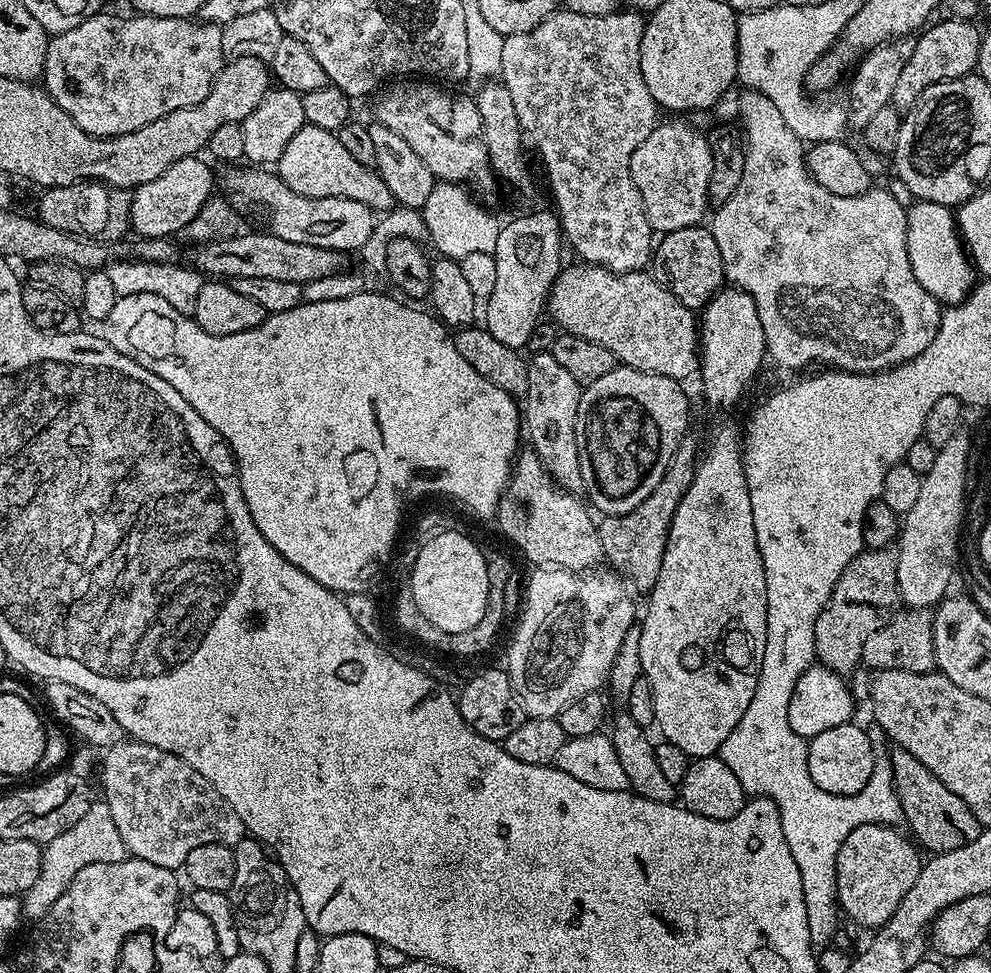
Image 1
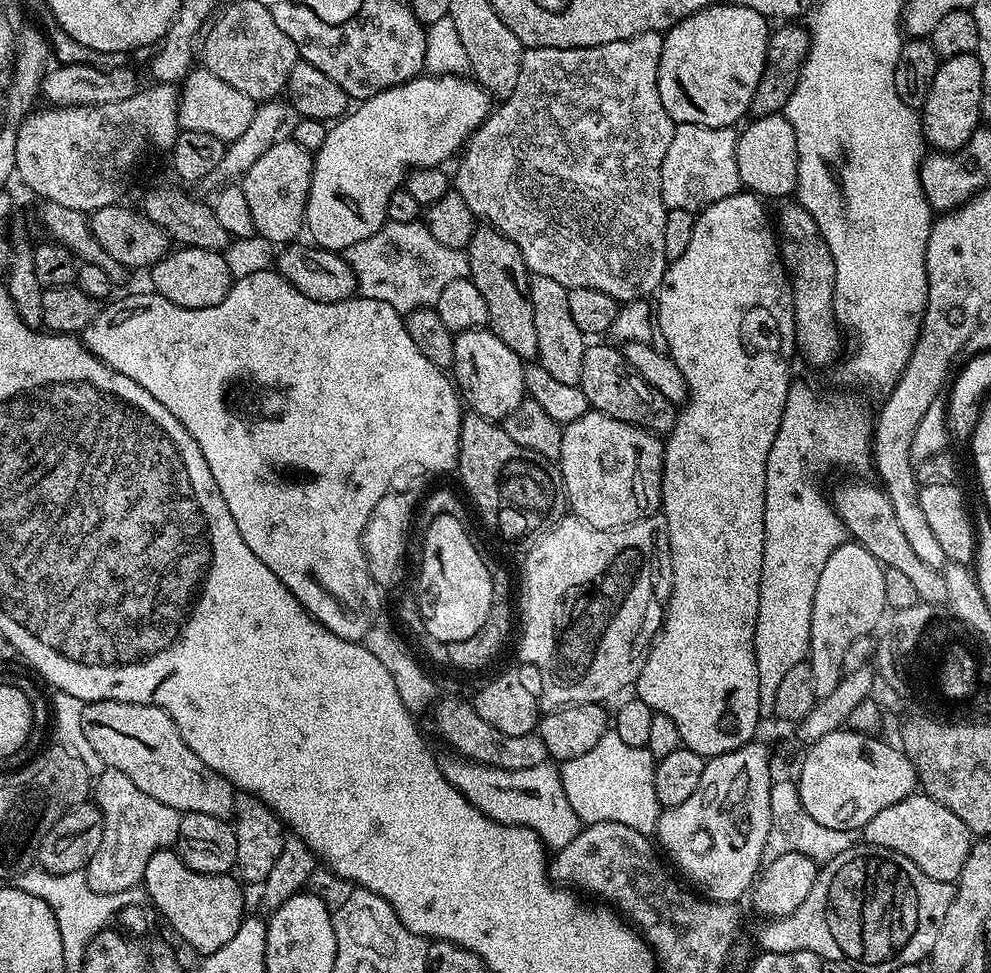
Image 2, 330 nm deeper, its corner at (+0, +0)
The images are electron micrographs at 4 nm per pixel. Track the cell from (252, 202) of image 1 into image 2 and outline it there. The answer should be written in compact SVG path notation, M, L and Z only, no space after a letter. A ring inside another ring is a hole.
M421 74L415 80L407 80L404 84L374 94L369 100L359 101L329 127L326 142L322 142L314 154L310 194L304 215L307 235L312 235L309 237L319 247L338 253L354 246L354 242L362 242L362 238L370 238L370 234L374 234L388 220L386 206L390 202L390 194L401 188L410 170L419 170L425 165L438 168L445 163L443 160L450 159L452 155L455 157L468 137L488 119L488 103L490 97L487 90L464 74Z

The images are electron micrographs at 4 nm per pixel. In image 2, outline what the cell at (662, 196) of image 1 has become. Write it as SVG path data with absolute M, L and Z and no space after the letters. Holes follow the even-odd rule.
M676 124L674 138L670 138L670 150L662 158L662 198L667 209L690 210L699 213L722 198L730 198L741 191L736 157L735 127L711 128L697 124Z

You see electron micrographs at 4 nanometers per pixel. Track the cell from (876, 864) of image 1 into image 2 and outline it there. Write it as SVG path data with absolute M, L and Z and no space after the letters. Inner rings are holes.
M913 794L902 798L902 802L894 802L894 806L886 806L886 810L874 814L874 818L870 818L870 822L866 822L862 836L864 836L865 845L894 850L898 854L910 858L910 862L914 862L914 866L918 866L918 870L922 870L922 874L926 874L930 878L938 878L938 882L959 880L962 866L966 866L966 858L974 843L974 833L968 829L966 822L962 822L962 818L958 818L958 814L946 810L946 806L942 806L942 802L923 794Z

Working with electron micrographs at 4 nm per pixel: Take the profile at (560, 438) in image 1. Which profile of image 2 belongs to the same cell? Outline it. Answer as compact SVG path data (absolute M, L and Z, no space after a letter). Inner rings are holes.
M533 275L528 282L528 297L534 310L534 330L538 333L538 363L558 382L579 385L582 378L582 354L586 338L570 314L568 289L554 278Z

